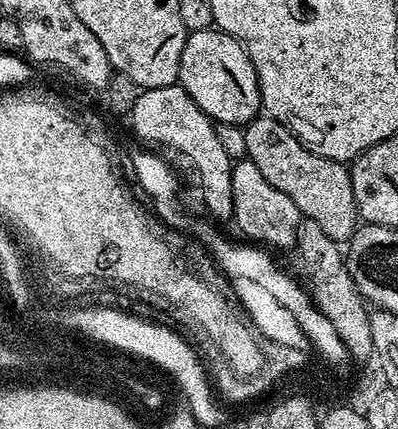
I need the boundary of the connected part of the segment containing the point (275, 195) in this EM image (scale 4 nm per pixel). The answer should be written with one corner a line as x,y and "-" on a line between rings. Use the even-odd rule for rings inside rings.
240,159
231,168
231,184
233,185
233,209
231,219
235,227
244,235
244,240
255,245
262,245
272,252
287,251
296,246
298,241
301,216
293,200
285,197
281,189
269,185
261,174
261,169
251,159

